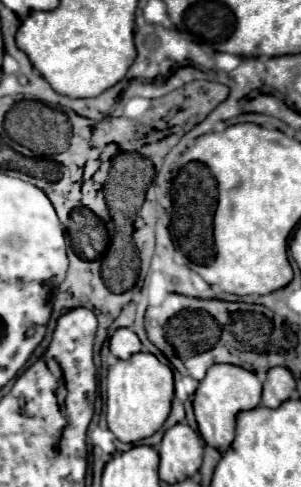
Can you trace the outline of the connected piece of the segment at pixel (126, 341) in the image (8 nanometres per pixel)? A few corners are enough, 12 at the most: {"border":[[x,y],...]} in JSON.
{"border":[[131,328],[111,336],[111,354],[121,360],[141,352],[141,342]]}

